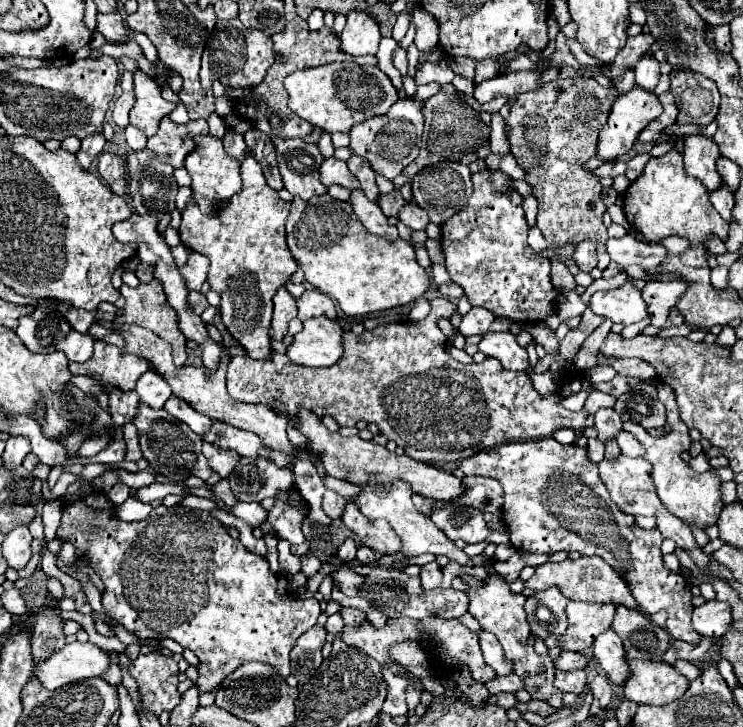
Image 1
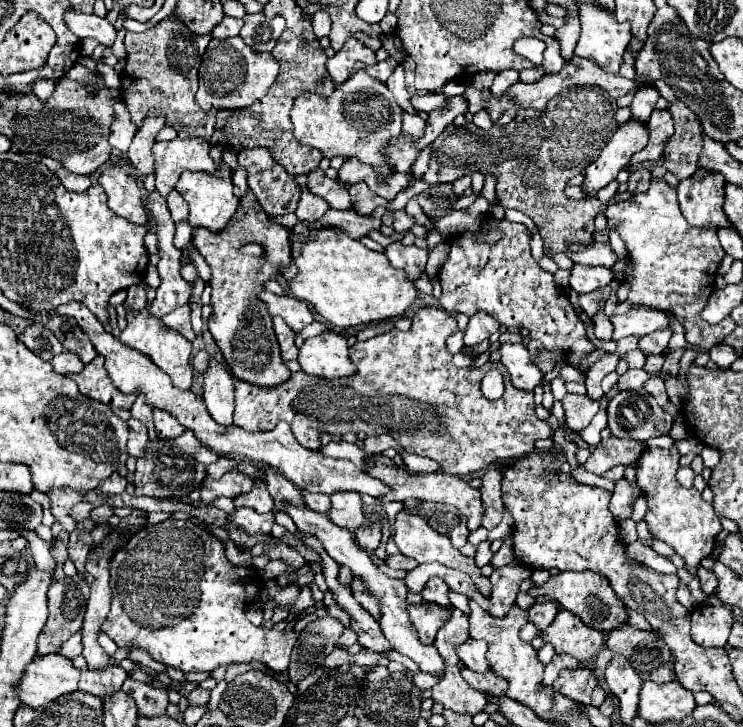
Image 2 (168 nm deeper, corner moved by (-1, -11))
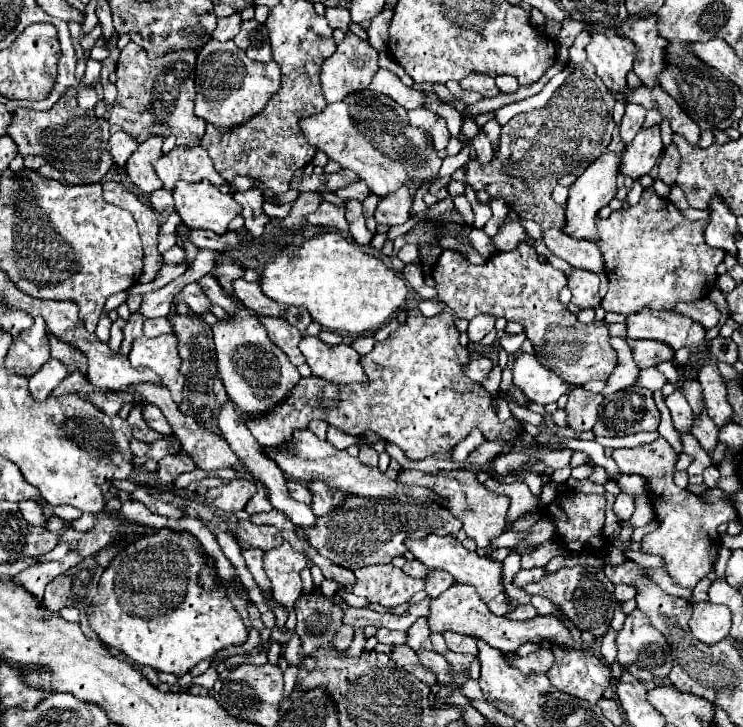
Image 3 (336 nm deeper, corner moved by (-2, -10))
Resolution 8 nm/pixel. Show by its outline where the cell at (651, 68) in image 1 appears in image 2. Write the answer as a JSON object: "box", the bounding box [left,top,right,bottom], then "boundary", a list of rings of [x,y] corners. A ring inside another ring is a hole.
{"box":[629,87,659,123],"boundary":[[[641,87],[635,93],[633,103],[629,105],[631,109],[631,119],[637,123],[647,123],[651,111],[655,109],[655,101],[659,99],[659,91],[655,87]]]}

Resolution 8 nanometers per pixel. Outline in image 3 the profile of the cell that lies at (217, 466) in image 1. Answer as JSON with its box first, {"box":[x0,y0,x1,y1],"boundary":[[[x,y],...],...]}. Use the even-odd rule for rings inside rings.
{"box":[204,478,256,512],"boundary":[[[236,478],[230,480],[228,484],[210,488],[204,498],[206,498],[206,506],[210,508],[236,512],[246,506],[246,502],[254,496],[254,492],[256,492],[256,482],[250,482],[246,478]]]}

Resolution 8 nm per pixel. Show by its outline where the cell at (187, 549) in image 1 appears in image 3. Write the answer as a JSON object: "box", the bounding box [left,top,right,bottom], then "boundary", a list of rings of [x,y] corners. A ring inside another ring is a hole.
{"box":[90,528,248,676],"boundary":[[[160,528],[144,534],[144,538],[138,538],[120,552],[120,560],[112,560],[104,570],[98,582],[98,594],[90,606],[94,608],[90,626],[106,646],[124,652],[142,666],[172,672],[174,676],[188,674],[198,662],[228,646],[242,646],[248,640],[248,632],[240,614],[226,598],[226,588],[220,586],[220,590],[204,590],[204,586],[196,582],[196,578],[200,578],[200,570],[204,570],[204,558],[208,558],[204,546],[186,530],[178,532],[172,528]]]}

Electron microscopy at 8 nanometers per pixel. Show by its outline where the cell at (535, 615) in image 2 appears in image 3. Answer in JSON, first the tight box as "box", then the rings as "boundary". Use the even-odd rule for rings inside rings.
{"box":[508,604,538,620],"boundary":[[[520,604],[520,606],[516,606],[510,614],[508,614],[508,618],[512,618],[512,620],[530,620],[530,618],[534,618],[538,612],[536,612],[536,608],[532,606],[532,604]]]}

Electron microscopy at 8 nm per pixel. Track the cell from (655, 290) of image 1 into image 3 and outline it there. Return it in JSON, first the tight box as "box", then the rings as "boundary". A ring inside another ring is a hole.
{"box":[566,388,602,432],"boundary":[[[576,388],[570,392],[566,412],[568,412],[568,424],[576,432],[592,430],[598,416],[598,406],[602,404],[602,396],[594,392],[586,392],[584,388]]]}

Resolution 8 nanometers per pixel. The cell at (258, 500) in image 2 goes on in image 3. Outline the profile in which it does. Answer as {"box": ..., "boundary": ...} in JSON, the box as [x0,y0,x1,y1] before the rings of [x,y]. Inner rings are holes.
{"box":[244,482,272,514],"boundary":[[[258,482],[256,486],[258,486],[258,492],[248,500],[248,504],[246,504],[246,508],[244,508],[248,514],[272,510],[272,504],[270,504],[270,498],[268,498],[268,490],[264,488],[262,482]]]}

